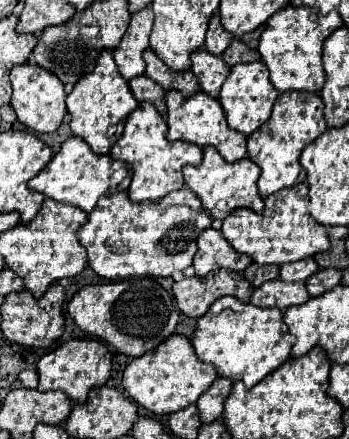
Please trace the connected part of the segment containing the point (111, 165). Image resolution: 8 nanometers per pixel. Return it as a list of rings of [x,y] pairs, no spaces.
[[[68,138],[60,152],[50,160],[50,164],[38,172],[38,176],[34,176],[30,180],[30,188],[34,192],[44,194],[46,198],[58,200],[58,202],[66,202],[66,204],[74,204],[78,208],[82,208],[84,212],[92,212],[92,208],[96,206],[98,198],[110,192],[124,192],[130,186],[130,166],[126,162],[120,160],[112,160],[110,156],[98,156],[90,150],[90,146],[82,140],[82,138]]]

